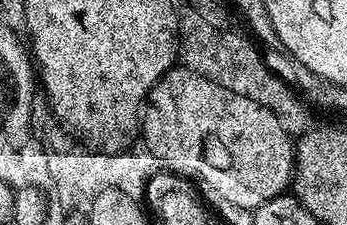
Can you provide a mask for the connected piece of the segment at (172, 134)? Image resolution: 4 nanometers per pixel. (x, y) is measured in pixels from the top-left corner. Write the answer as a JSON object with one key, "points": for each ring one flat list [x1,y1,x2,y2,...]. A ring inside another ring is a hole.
{"points":[[174,66,162,76,161,81,149,91,153,98,153,108,149,110,148,117,148,137,149,143,156,149,158,155,164,156,166,160,170,160,173,164,173,171,182,172,185,178,190,178,194,173,201,173,202,176,208,177,208,181,212,191,220,197,221,200,231,202,232,205,243,206,245,208,258,208,263,206,263,202,267,202,271,198,282,195,290,187,293,174,295,171,295,140,290,136,288,130,283,126,283,122,266,106,257,100,247,98,243,94,235,94,231,90,227,90,219,82,215,82,211,78,207,78,203,74,199,74,195,70,184,66]]}

